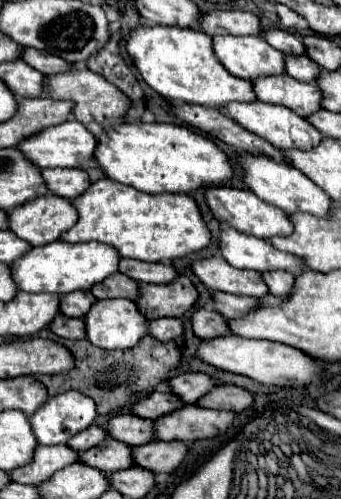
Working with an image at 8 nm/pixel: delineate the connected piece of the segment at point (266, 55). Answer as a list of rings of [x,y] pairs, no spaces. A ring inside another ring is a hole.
[[[212,37],[214,53],[228,73],[240,79],[284,73],[284,55],[262,37]]]

